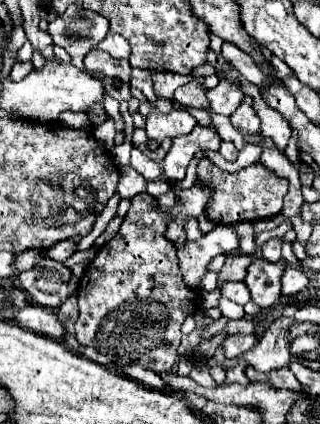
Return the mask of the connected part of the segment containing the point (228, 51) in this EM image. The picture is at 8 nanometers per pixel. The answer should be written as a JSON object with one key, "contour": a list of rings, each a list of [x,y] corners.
{"contour":[[[224,42],[222,54],[230,60],[230,64],[234,68],[238,68],[242,72],[242,76],[246,76],[246,80],[250,80],[252,84],[256,84],[260,88],[266,84],[266,74],[258,68],[258,64],[254,62],[254,58],[250,58],[246,52],[242,52],[240,48],[236,48],[230,42]]]}

